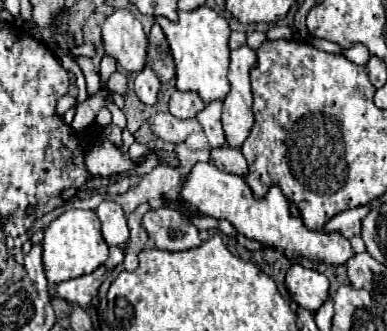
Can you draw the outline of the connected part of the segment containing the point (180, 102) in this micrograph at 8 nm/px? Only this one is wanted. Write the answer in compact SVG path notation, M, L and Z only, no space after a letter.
M175 90L171 94L171 100L169 100L169 112L175 116L175 118L193 118L197 112L201 112L205 108L201 96L197 92L181 92L181 90Z

